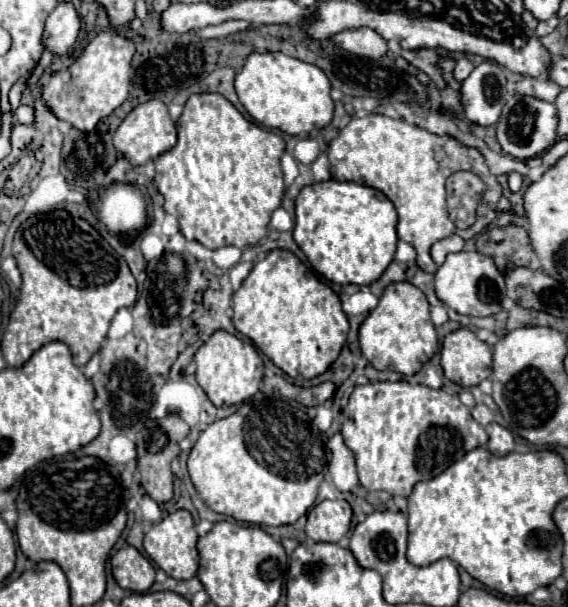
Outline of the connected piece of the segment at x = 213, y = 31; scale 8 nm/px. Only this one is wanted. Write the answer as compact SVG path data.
M236 20L236 22L230 22L230 24L216 24L216 26L206 26L206 28L202 28L202 30L198 30L196 32L196 36L198 38L226 38L226 36L230 36L230 34L234 34L234 32L240 32L240 30L244 30L244 28L248 28L250 24L246 24L244 20Z

